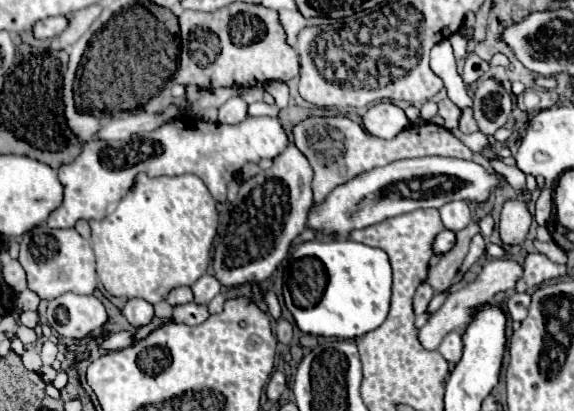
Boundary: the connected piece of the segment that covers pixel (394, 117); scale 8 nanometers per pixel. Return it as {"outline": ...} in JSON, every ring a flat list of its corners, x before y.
{"outline":[[375,104,363,114,363,126,369,134,379,138,395,138,403,128,409,126,409,120,401,108,395,104]]}

